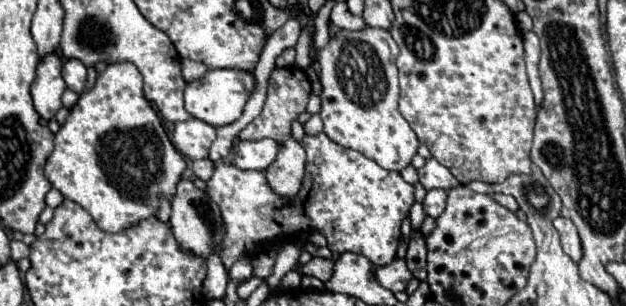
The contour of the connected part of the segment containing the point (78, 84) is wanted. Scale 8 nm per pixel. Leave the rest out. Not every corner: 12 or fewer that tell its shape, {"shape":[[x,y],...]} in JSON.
{"shape":[[77,58],[63,64],[69,90],[81,94],[87,82],[87,66]]}

